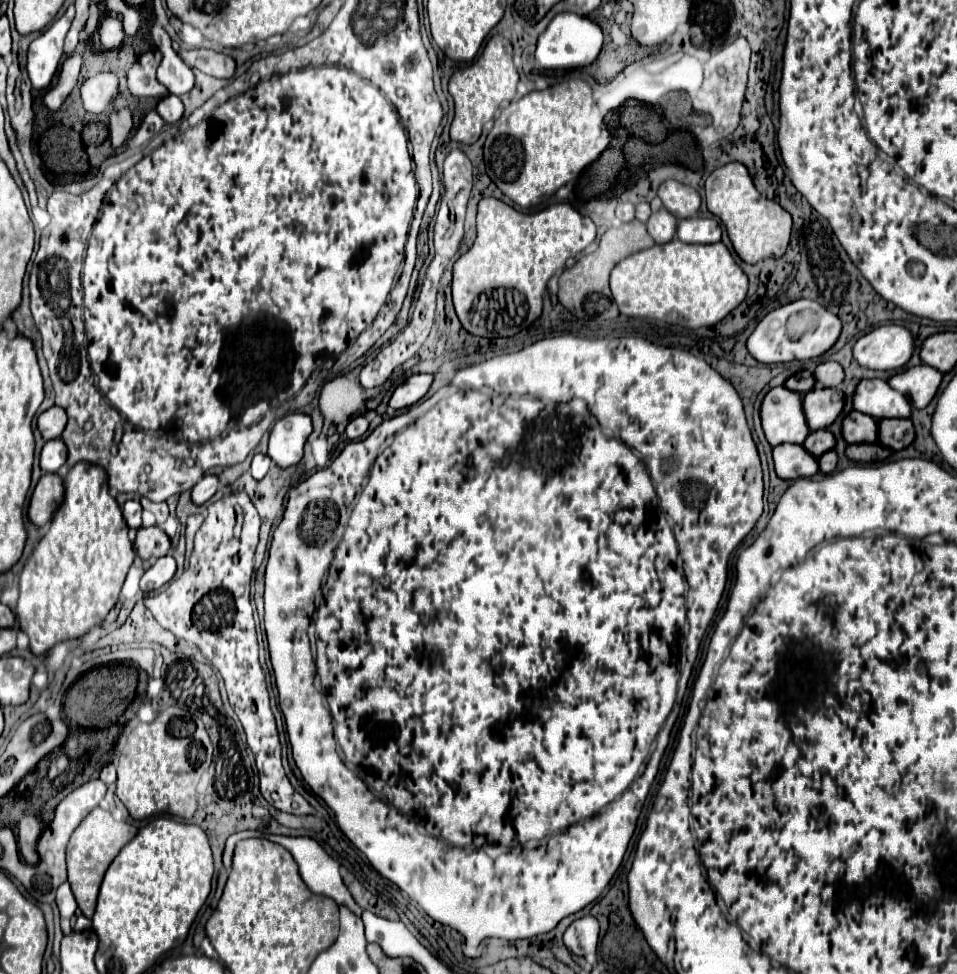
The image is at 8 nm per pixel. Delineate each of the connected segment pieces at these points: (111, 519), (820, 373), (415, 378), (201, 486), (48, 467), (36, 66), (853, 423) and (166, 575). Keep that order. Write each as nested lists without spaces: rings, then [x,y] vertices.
[[[87,462],[71,468],[65,478],[65,500],[55,512],[49,532],[39,540],[19,576],[19,600],[13,612],[19,622],[19,630],[29,636],[29,648],[35,656],[49,652],[59,642],[81,638],[117,604],[123,580],[135,560],[127,532],[129,528],[123,520],[121,508],[115,498],[109,496],[105,470]]]
[[[829,360],[815,368],[815,378],[817,378],[817,388],[835,388],[843,382],[845,372],[843,372],[841,364]]]
[[[413,374],[413,376],[409,376],[403,384],[399,384],[395,388],[395,392],[389,398],[389,406],[393,410],[403,410],[403,408],[413,406],[415,402],[419,402],[427,394],[431,382],[433,382],[431,374]]]
[[[213,474],[203,476],[195,486],[193,486],[193,502],[195,504],[205,504],[219,488],[219,478]]]
[[[49,440],[41,450],[41,470],[43,472],[57,472],[67,460],[67,448],[63,440]]]
[[[69,6],[67,12],[55,20],[39,38],[35,38],[29,46],[27,54],[27,72],[33,82],[33,88],[47,88],[57,72],[59,60],[63,56],[63,40],[73,22],[75,8]]]
[[[853,410],[843,420],[843,438],[847,440],[847,444],[877,442],[877,420]]]
[[[171,554],[163,556],[163,558],[157,558],[153,562],[153,566],[149,570],[145,570],[139,586],[143,592],[153,592],[153,590],[159,590],[161,586],[165,586],[175,574],[175,560]]]

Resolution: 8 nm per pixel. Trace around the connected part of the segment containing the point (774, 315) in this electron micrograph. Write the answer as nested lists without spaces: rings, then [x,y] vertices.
[[[795,300],[769,312],[747,340],[749,354],[763,364],[809,360],[825,354],[841,334],[841,320],[821,308],[815,300]]]

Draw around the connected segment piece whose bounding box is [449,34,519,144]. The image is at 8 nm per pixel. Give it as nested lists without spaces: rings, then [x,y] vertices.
[[[495,34],[487,40],[483,54],[467,68],[457,70],[449,80],[449,94],[455,100],[455,118],[451,122],[451,140],[473,144],[479,140],[483,124],[489,122],[503,100],[513,100],[517,94],[519,74],[513,66],[513,46],[507,38]]]

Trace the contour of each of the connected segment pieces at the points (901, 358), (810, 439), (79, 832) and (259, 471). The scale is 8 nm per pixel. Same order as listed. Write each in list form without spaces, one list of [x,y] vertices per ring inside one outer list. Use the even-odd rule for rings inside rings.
[[[887,324],[871,330],[855,342],[855,360],[871,370],[903,368],[915,352],[913,334],[905,326]]]
[[[815,430],[807,436],[807,440],[803,442],[805,450],[811,452],[815,458],[823,456],[825,452],[835,448],[835,436],[829,430]]]
[[[95,808],[87,814],[87,818],[79,824],[79,828],[73,832],[71,840],[67,844],[66,864],[67,864],[67,881],[71,884],[71,890],[77,898],[77,904],[81,912],[91,918],[95,912],[97,904],[97,894],[99,886],[103,882],[103,874],[113,862],[113,858],[119,854],[119,850],[137,834],[137,828],[127,824],[127,822],[117,822],[111,812]]]
[[[255,454],[251,462],[251,476],[255,480],[265,478],[265,474],[269,472],[269,466],[271,466],[271,458],[267,454]]]

